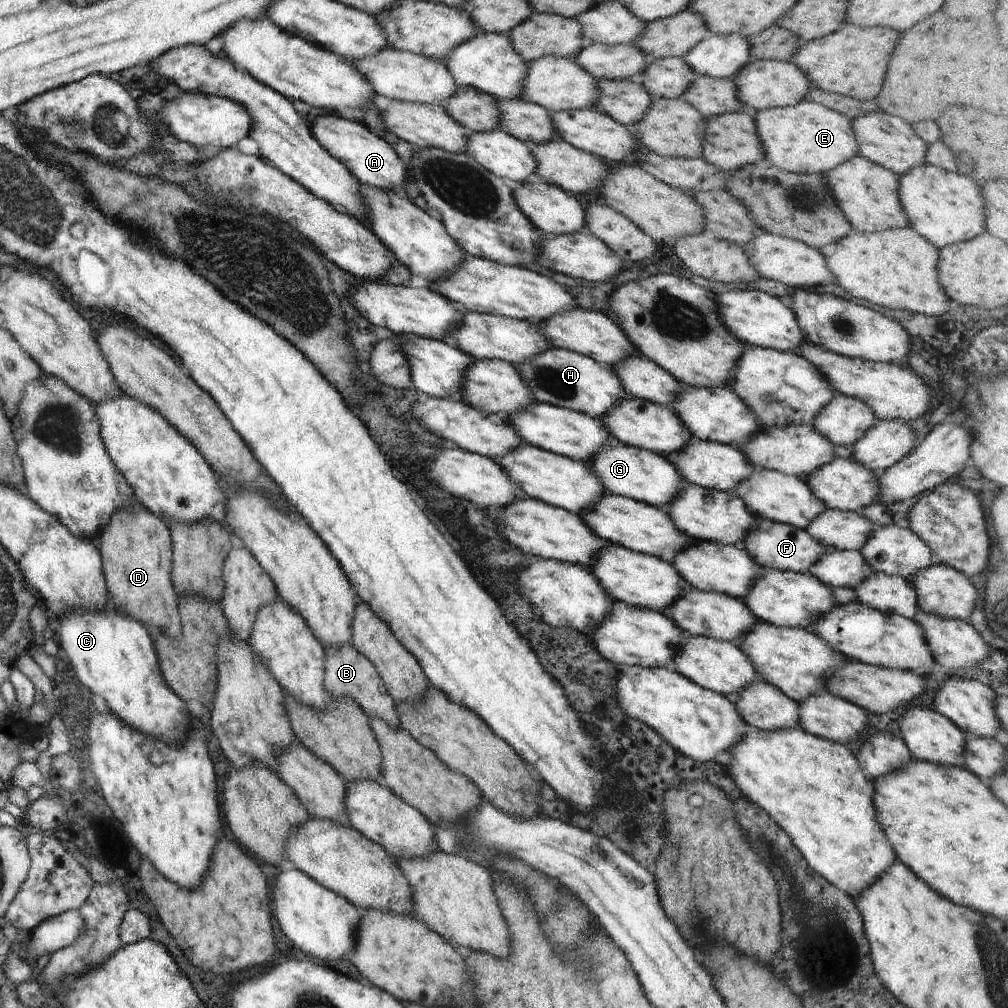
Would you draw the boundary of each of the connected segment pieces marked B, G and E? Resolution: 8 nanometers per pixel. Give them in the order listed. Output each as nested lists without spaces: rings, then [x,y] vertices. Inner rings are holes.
[[[353,645],[324,647],[324,650],[324,688],[330,693],[332,700],[340,697],[352,697],[368,717],[376,716],[376,718],[384,720],[386,724],[394,726],[394,730],[401,728],[396,708],[394,708],[396,703],[390,697],[372,662],[358,652]]]
[[[617,440],[606,444],[606,448],[602,448],[602,452],[598,452],[598,456],[594,456],[588,464],[594,468],[606,492],[654,507],[667,508],[668,504],[672,504],[672,500],[676,500],[678,492],[682,492],[682,486],[686,482],[683,474],[678,474],[676,466],[667,457],[621,444]]]
[[[802,100],[784,108],[763,109],[753,113],[753,117],[766,159],[787,172],[828,173],[857,155],[858,144],[852,131],[852,121],[812,100]]]

